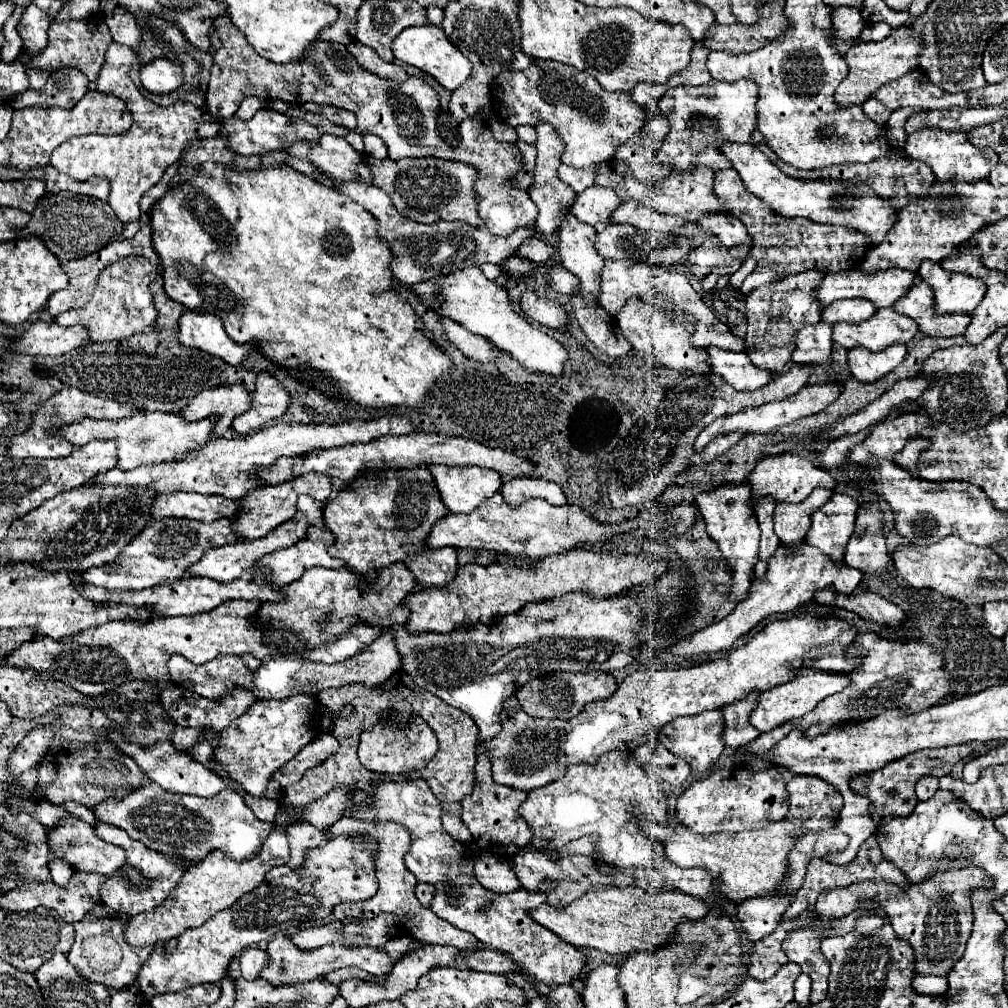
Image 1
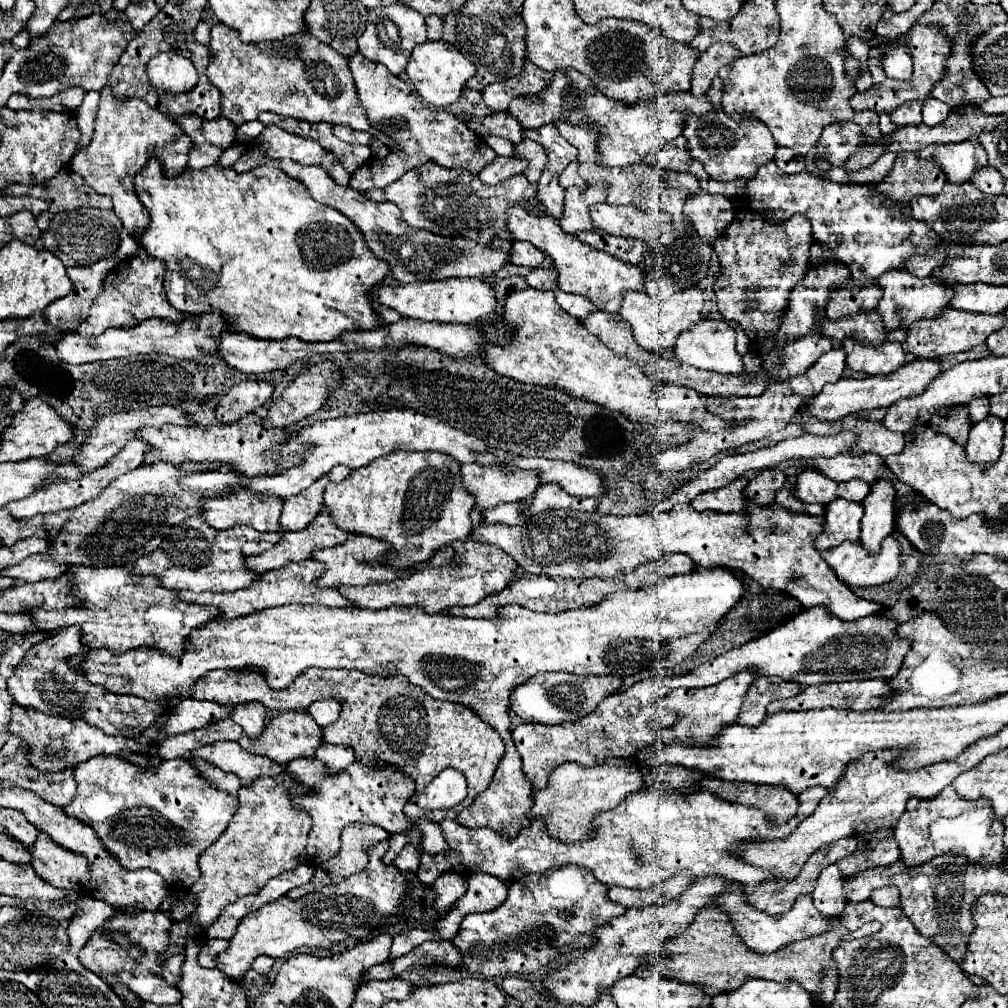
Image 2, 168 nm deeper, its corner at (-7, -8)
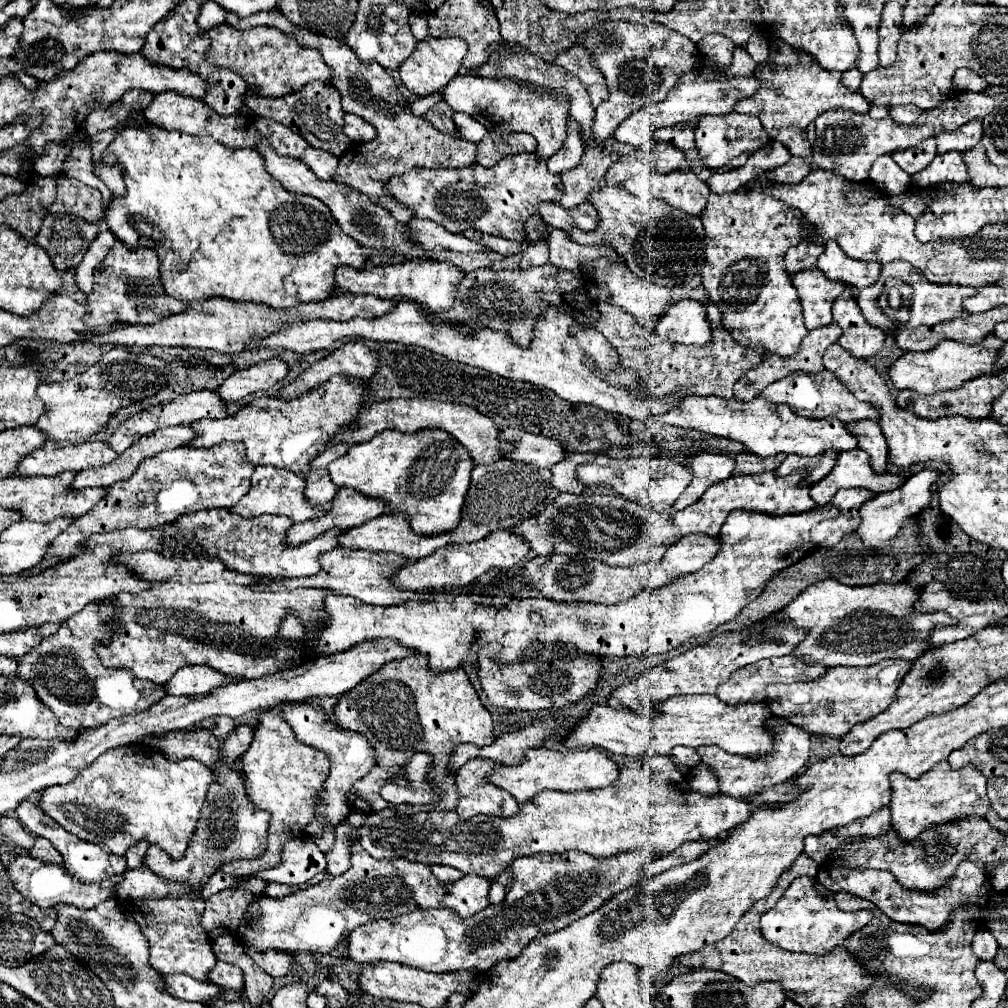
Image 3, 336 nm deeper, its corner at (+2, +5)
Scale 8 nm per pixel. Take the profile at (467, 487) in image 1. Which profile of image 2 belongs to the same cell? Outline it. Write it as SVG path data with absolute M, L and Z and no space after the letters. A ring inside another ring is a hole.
M477 463L461 465L461 481L467 493L475 499L475 509L483 513L501 503L515 503L527 499L541 483L533 471L503 473L499 467L481 467Z

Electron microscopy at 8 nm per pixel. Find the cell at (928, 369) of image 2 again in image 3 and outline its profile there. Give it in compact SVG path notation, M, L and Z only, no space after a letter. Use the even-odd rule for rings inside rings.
M952 340L940 342L930 352L906 352L902 358L898 358L892 368L888 370L892 384L898 390L910 388L918 394L932 394L938 390L954 390L966 384L968 380L974 380L978 376L992 374L992 364L996 364L996 352L998 350L986 350L982 346L968 346Z

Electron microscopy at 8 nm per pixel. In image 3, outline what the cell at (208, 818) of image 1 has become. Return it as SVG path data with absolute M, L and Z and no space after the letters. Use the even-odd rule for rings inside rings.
M146 744L120 746L100 754L72 782L64 786L46 788L40 798L40 810L74 836L86 842L102 844L118 856L124 856L126 850L138 840L148 838L150 844L160 846L172 858L180 858L188 846L188 840L192 838L192 832L196 830L200 808L204 804L204 796L210 782L214 782L212 770L196 760L170 762L164 758L162 752L156 752Z

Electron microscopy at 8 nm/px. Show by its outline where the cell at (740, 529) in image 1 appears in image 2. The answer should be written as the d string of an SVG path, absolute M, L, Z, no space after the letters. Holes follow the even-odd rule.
M739 477L727 487L715 489L715 491L705 491L699 497L693 499L693 507L697 511L713 509L717 513L747 513L747 497L743 489L749 485L749 479Z

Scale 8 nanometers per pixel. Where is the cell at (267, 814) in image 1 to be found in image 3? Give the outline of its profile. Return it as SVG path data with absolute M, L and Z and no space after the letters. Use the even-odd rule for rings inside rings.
M260 712L258 722L254 724L254 740L248 752L240 758L244 782L250 800L272 814L272 822L268 828L268 850L258 860L236 860L224 864L220 872L228 872L234 876L250 876L266 868L274 868L280 864L280 852L286 840L294 836L292 826L308 826L312 822L318 796L324 790L324 780L328 778L330 760L324 752L310 748L296 740L292 728L286 720L276 712Z

